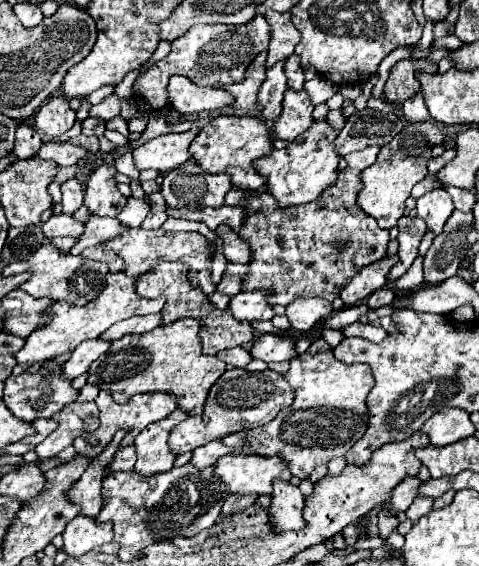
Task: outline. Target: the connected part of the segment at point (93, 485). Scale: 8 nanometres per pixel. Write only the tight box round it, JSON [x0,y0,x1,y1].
[67,432,125,518]

